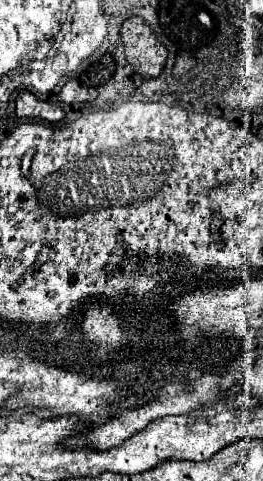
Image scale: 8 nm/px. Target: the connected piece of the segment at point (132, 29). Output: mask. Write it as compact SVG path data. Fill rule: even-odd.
M127 18L121 24L121 40L127 62L143 78L157 78L167 60L167 50L155 40L153 32L139 18Z

